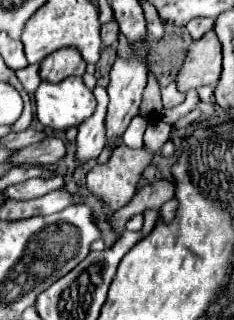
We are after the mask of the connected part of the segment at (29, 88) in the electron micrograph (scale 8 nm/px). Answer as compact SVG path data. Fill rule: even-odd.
M31 65L28 66L26 71L25 68L19 69L16 71L16 75L20 82L22 83L22 86L26 90L26 92L29 93L30 96L33 96L33 93L37 89L40 83L40 77L38 75L38 67ZM23 70L23 75L21 74Z

